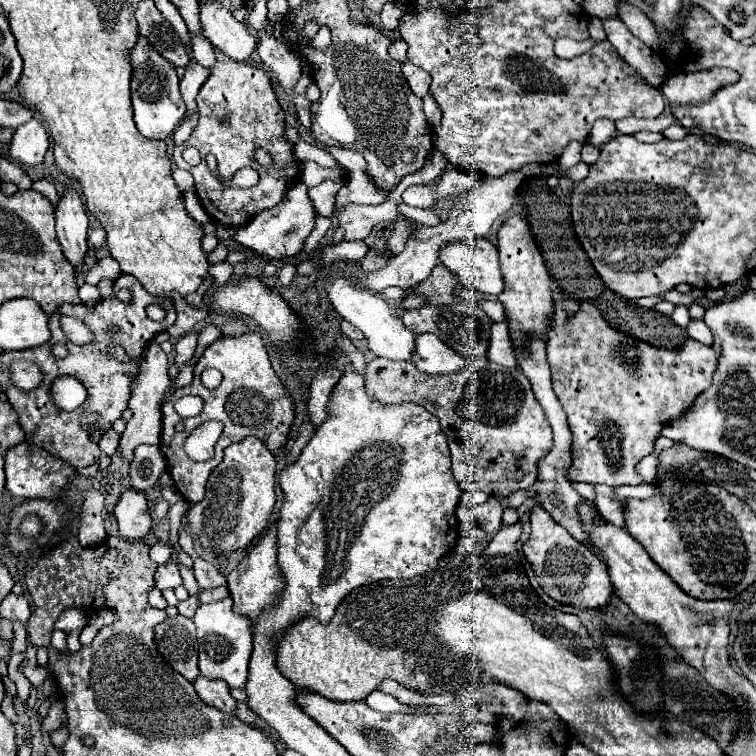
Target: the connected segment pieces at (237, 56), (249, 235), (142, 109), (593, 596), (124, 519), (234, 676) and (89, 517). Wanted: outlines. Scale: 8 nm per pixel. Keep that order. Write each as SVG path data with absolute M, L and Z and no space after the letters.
M200 2L200 24L202 34L226 56L236 62L246 62L252 56L256 38L220 2Z
M300 182L286 190L284 200L280 204L276 204L276 208L268 208L268 210L260 212L260 216L256 216L256 220L248 220L248 224L244 224L244 228L238 228L238 232L234 234L234 240L238 240L242 246L252 248L258 254L264 254L268 258L290 258L290 256L296 256L304 248L304 240L314 230L316 216L318 216L318 212L314 208L312 200L308 198L308 188L306 188L306 184Z
M140 34L134 48L130 50L130 64L132 64L130 88L132 88L134 122L142 136L164 140L180 126L180 122L186 116L186 104L180 96L180 80L176 76L176 68L168 64L168 60L164 60L164 56L160 56L160 52L156 52L152 44L148 44L148 40L144 40L144 36Z
M536 506L530 516L532 532L524 542L522 552L528 558L534 574L538 576L540 588L556 602L574 606L580 610L606 608L610 604L610 596L614 594L606 564L602 564L584 544L576 542L560 524L556 524L550 514Z
M126 490L116 504L116 520L120 536L126 540L144 540L152 528L148 502L138 490Z
M232 598L212 604L200 604L194 614L198 632L200 674L206 678L220 678L230 688L242 688L248 680L248 660L252 652L252 620L232 610Z
M88 490L86 500L82 506L80 518L80 530L78 530L78 542L84 548L100 546L106 540L106 530L104 530L104 518L102 518L102 508L104 508L104 496L98 490Z

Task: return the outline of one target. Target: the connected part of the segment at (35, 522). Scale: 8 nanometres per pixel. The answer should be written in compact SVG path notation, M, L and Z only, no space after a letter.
M29 516L20 524L19 531L21 534L29 537L37 537L43 527L42 521L37 516Z

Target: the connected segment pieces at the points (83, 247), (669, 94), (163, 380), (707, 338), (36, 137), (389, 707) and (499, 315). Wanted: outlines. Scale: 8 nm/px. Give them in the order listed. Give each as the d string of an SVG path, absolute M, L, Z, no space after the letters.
M66 188L56 206L56 234L64 248L64 256L76 272L80 272L88 250L88 216L74 188Z
M712 68L706 72L688 72L670 76L662 90L668 102L702 102L708 100L718 88L738 80L738 72L730 68Z
M152 340L146 350L144 350L144 356L140 358L138 362L138 378L132 386L132 398L130 398L130 410L134 412L132 420L128 420L126 424L126 430L124 434L120 436L120 458L124 462L132 462L132 456L134 456L134 448L140 446L140 444L160 444L160 432L162 432L162 414L160 414L160 406L158 402L162 400L164 392L168 390L170 386L170 378L168 378L168 358L164 356L164 350L160 348L160 345Z
M692 320L686 330L694 340L698 340L698 342L702 342L706 346L712 346L712 332L702 320Z
M32 118L30 122L22 124L10 144L10 158L18 160L24 166L36 166L44 160L44 154L50 146L46 128L40 120Z
M372 692L366 700L366 704L372 708L372 710L378 710L378 712L400 712L400 714L418 714L418 712L424 712L428 710L426 704L420 704L420 706L410 706L410 704L402 704L398 702L394 696L386 694L386 692Z
M480 300L480 306L494 322L505 321L505 309L499 301Z

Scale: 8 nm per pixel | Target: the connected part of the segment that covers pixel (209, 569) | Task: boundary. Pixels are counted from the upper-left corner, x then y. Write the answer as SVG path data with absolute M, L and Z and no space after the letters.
M198 556L194 558L194 576L202 589L212 589L226 584L226 578L210 562L206 562Z

